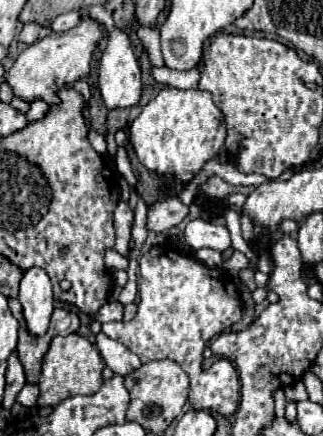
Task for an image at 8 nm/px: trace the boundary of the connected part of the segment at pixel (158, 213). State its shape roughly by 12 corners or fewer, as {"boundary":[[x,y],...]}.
{"boundary":[[175,195],[149,205],[147,229],[163,233],[189,213]]}

